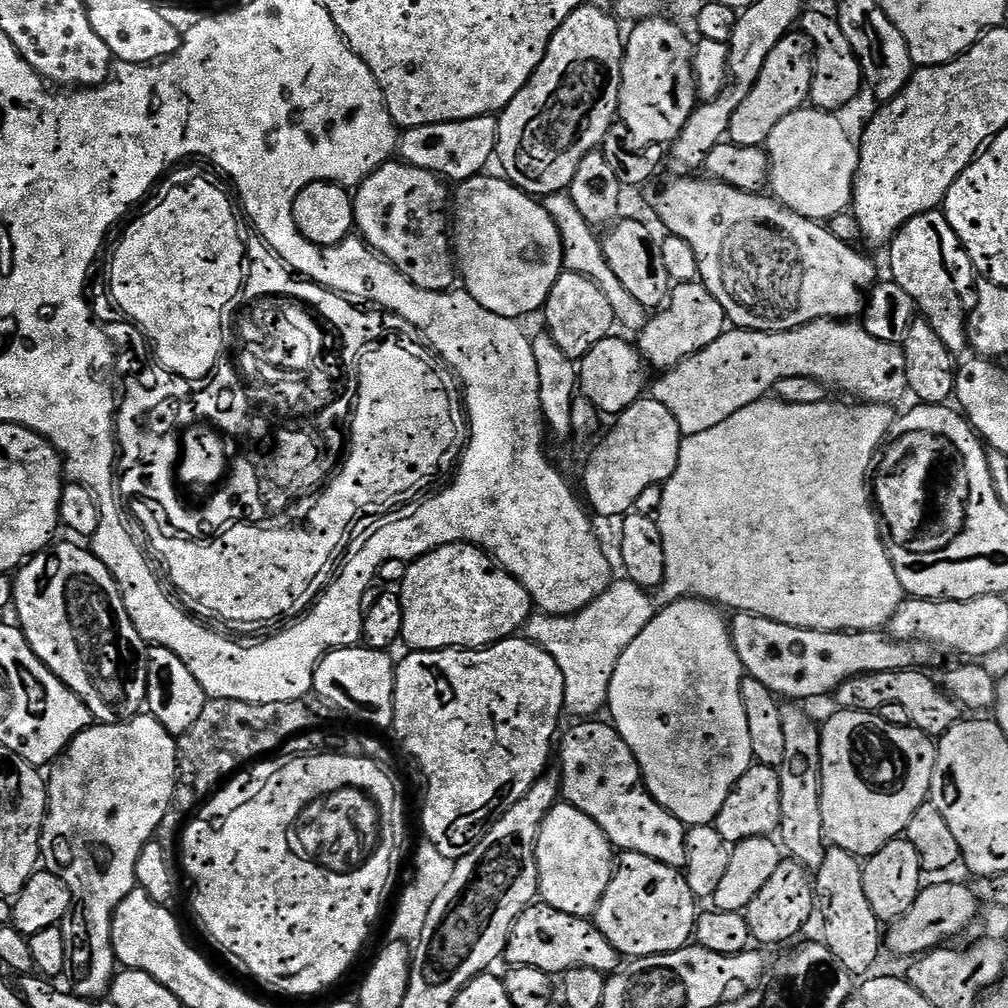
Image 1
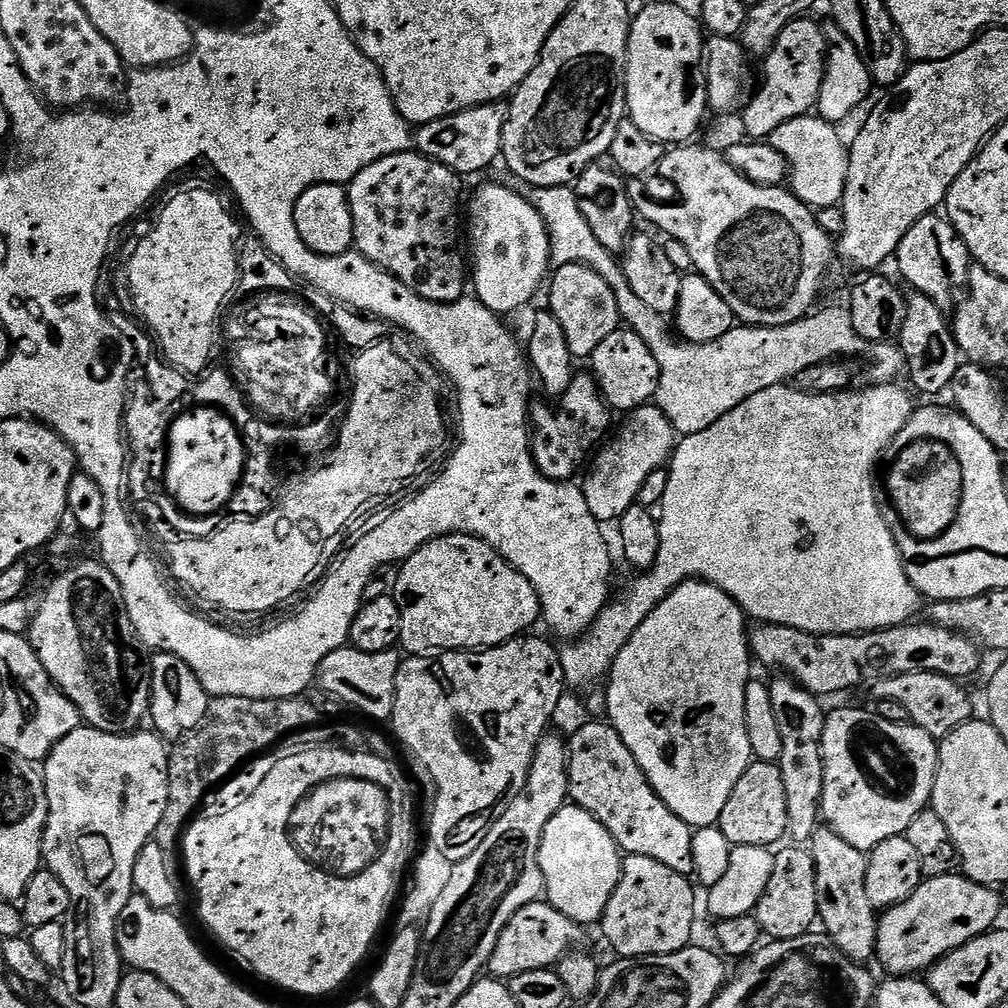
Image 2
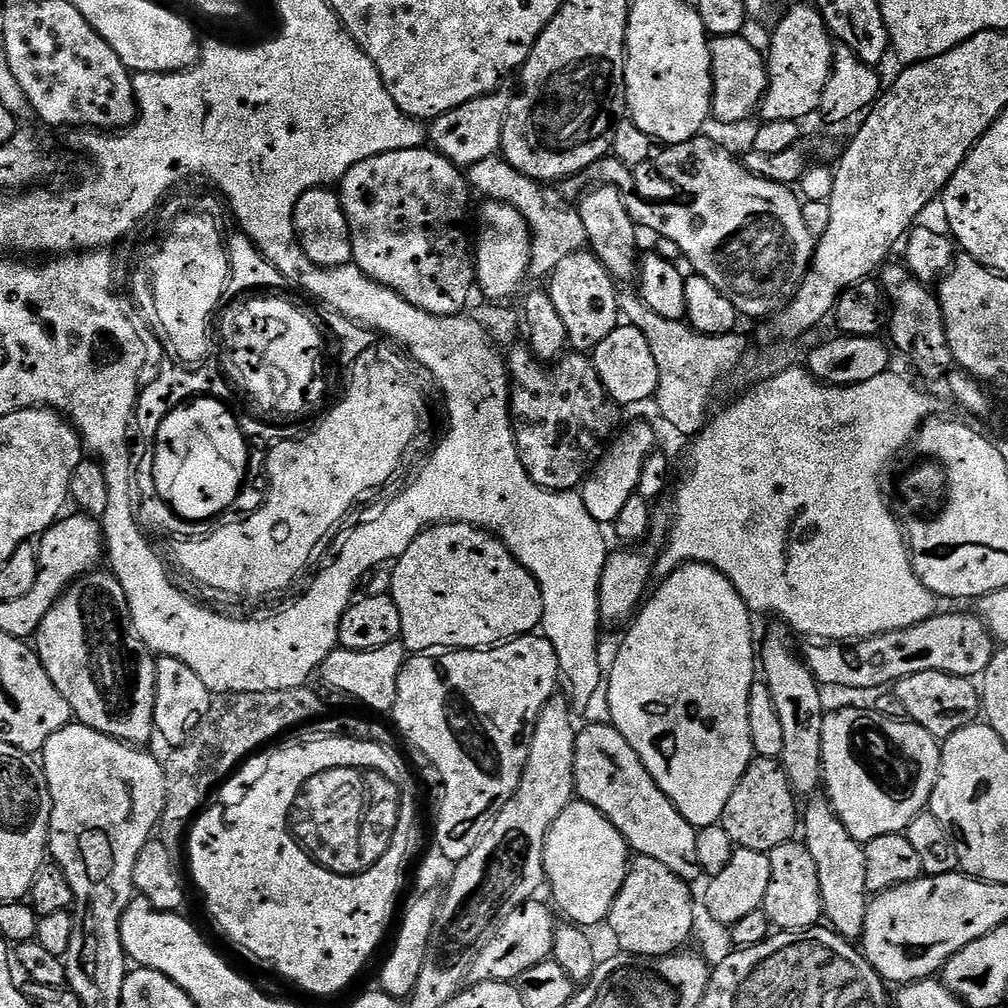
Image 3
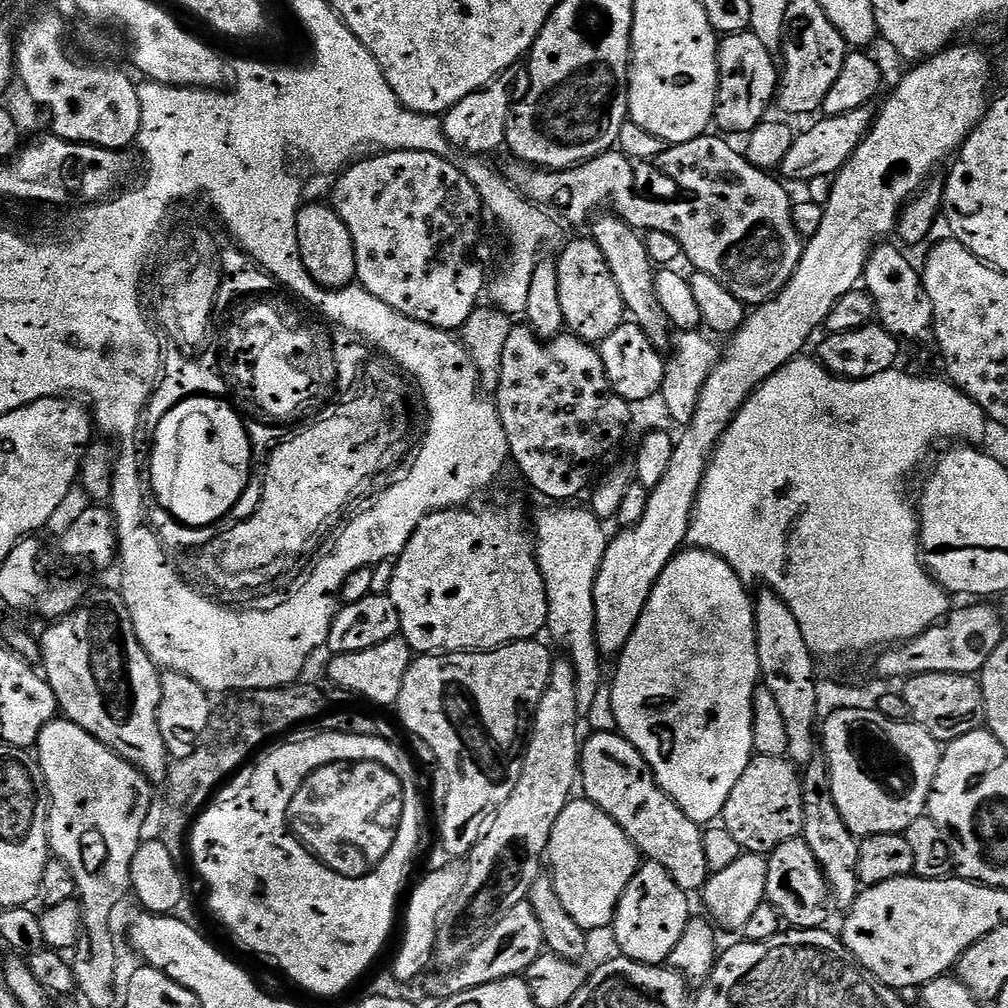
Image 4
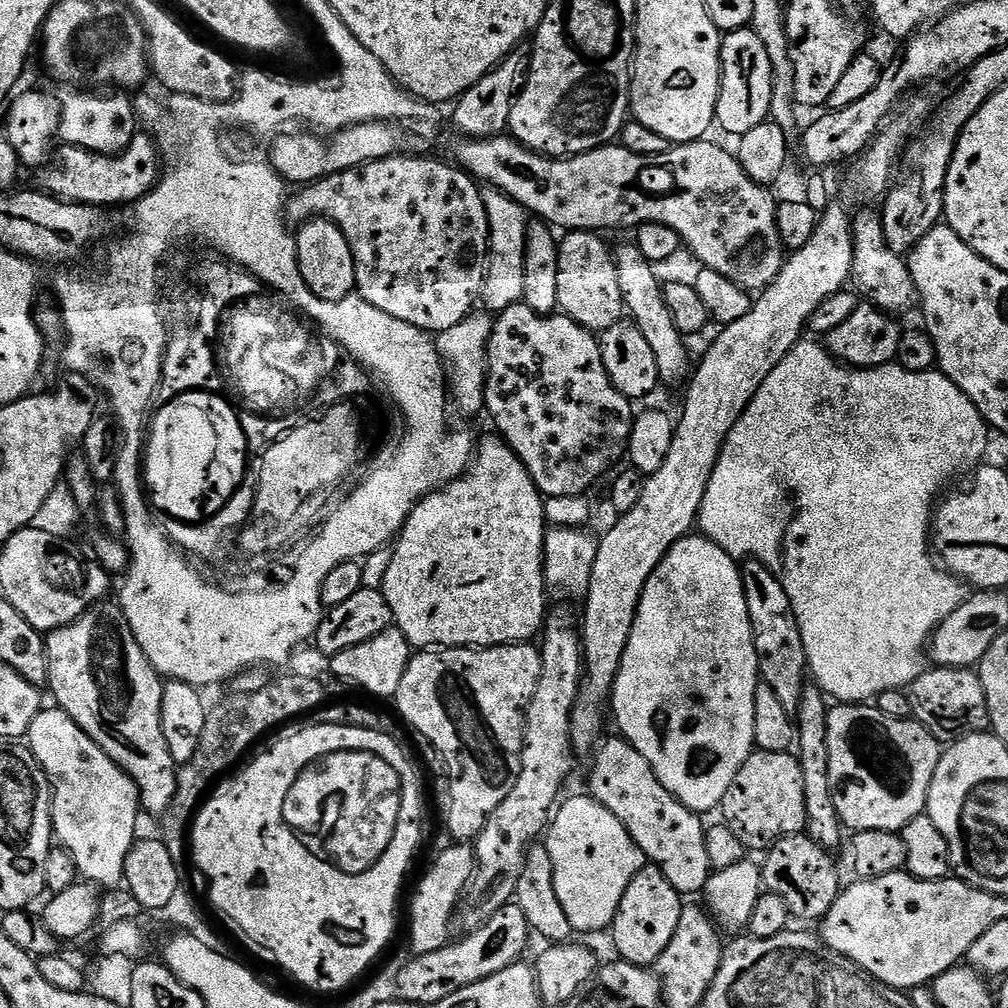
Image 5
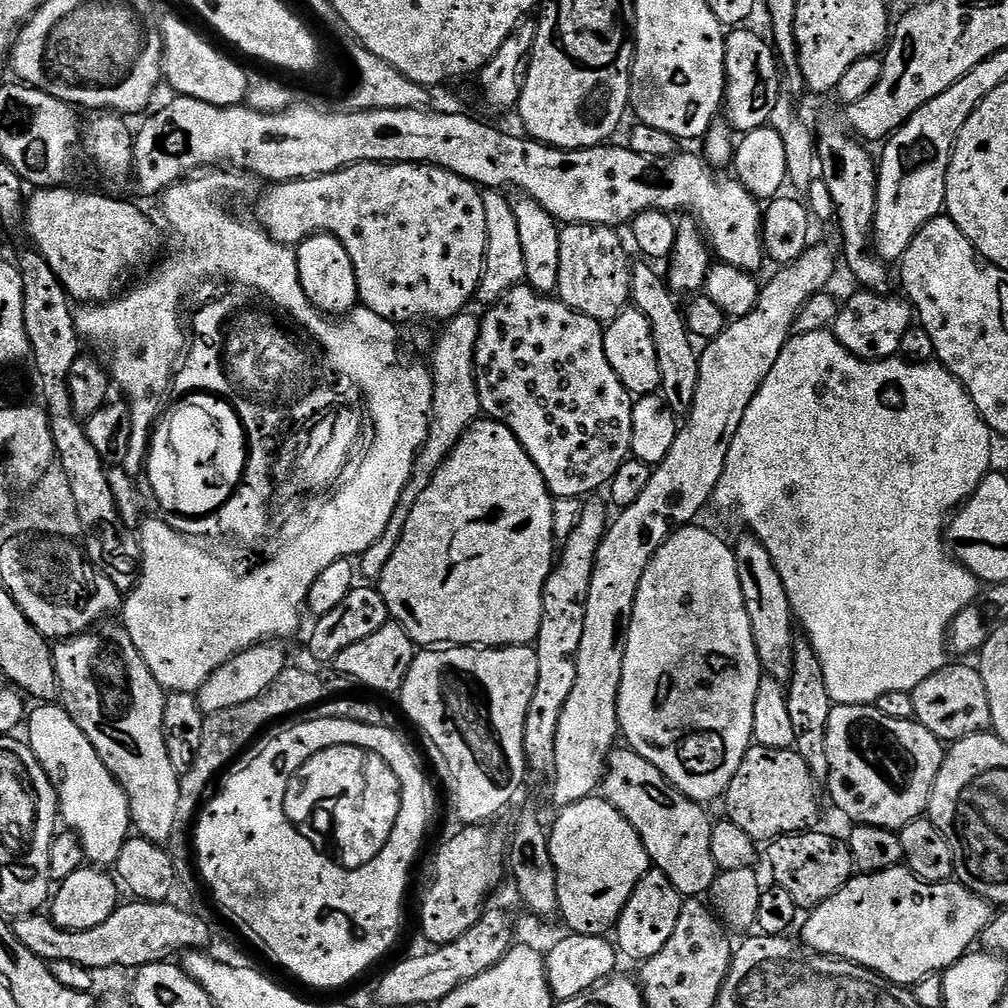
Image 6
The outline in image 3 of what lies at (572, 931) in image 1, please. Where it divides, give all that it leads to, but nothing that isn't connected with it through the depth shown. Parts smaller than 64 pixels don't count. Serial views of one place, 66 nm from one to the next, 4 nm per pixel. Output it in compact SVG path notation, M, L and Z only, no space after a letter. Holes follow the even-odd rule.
M533 898L507 916L489 936L486 946L482 946L478 958L474 958L468 971L467 983L484 984L487 980L514 982L522 970L530 970L530 966L538 966L549 959L558 927L558 920L552 917L553 909L549 908L540 898Z

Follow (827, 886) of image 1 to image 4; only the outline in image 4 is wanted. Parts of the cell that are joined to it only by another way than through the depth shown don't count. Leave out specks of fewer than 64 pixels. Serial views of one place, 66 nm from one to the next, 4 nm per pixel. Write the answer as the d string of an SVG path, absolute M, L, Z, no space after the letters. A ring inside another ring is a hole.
M816 754L803 769L800 777L802 786L802 839L810 846L818 866L828 883L830 900L841 910L852 907L862 891L862 885L856 867L858 866L858 850L860 840L846 826L842 814L838 814L838 802L834 802L834 794L830 786L830 770L823 755Z

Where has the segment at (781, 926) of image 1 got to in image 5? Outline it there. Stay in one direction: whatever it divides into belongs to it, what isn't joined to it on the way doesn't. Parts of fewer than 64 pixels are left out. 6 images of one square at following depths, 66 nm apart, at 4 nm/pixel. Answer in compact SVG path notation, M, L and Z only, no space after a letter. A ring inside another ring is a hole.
M807 834L799 836L787 836L785 840L777 840L771 848L767 849L765 860L762 860L762 884L765 889L774 894L778 894L778 898L782 898L782 902L786 902L786 906L791 910L793 917L800 920L813 920L819 922L830 910L830 906L834 906L834 902L839 898L842 891L842 883L840 884L840 872L836 869L836 864L832 861L833 853L827 848L823 848L817 840L813 840Z

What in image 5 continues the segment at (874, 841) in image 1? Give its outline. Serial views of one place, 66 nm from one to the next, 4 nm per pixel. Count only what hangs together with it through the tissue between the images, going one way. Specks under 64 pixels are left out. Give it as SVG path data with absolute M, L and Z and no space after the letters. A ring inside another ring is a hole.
M840 702L828 713L828 745L830 746L830 790L834 798L834 806L838 806L841 825L845 829L852 828L851 831L853 833L861 832L862 830L890 830L891 832L899 832L915 816L921 815L927 809L930 782L934 778L934 770L940 761L942 745L915 718L895 720L893 717L888 717L886 714L880 712L876 706L869 706L864 702L858 704Z

